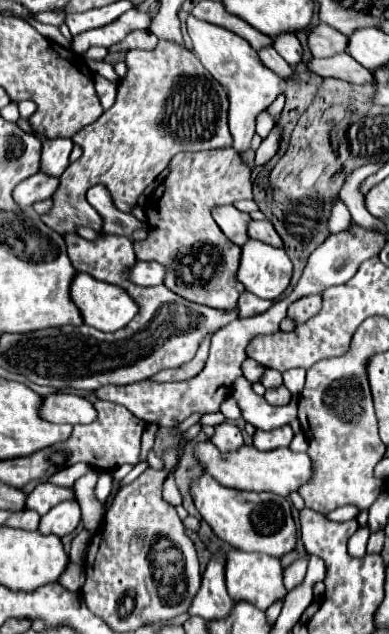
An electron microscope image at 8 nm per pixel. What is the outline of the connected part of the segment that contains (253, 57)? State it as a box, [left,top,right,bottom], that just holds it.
[186,17,284,151]

